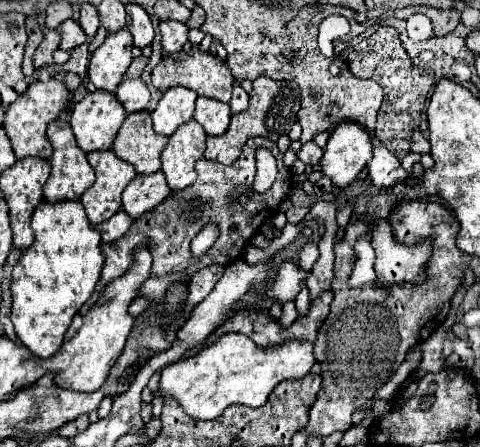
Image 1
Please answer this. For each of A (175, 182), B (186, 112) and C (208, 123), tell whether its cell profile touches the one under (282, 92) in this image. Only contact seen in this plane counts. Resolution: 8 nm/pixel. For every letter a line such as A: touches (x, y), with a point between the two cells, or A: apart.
A: touches (205, 145)
B: apart
C: touches (224, 131)

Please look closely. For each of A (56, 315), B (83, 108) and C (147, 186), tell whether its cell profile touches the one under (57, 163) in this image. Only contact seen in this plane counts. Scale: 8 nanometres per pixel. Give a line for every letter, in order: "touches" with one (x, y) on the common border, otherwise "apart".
A: touches (59, 201)
B: touches (75, 138)
C: apart

